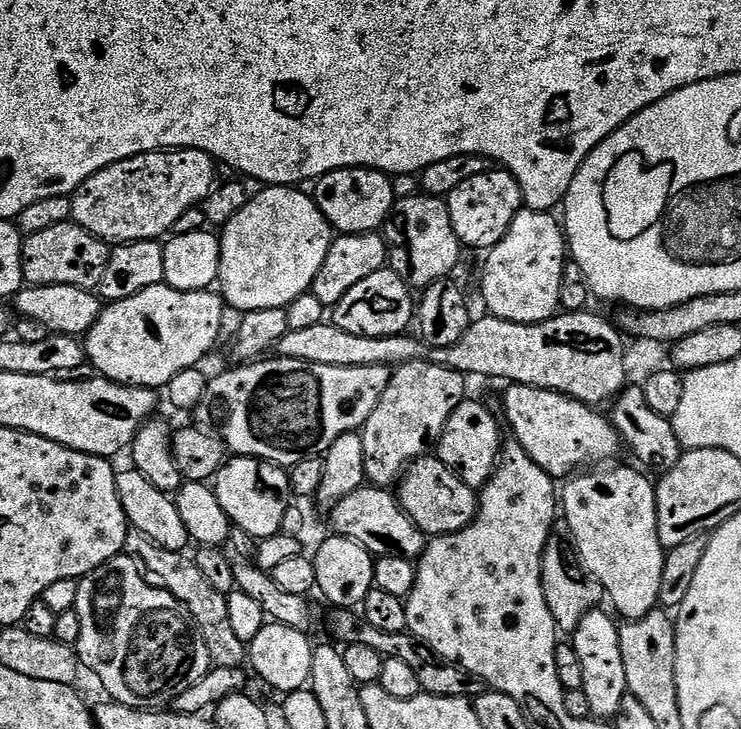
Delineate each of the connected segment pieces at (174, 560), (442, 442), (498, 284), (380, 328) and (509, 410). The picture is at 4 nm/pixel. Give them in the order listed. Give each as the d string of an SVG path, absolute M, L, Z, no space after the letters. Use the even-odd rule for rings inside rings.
M129 531L124 543L123 555L129 556L141 572L144 573L144 581L155 588L164 588L178 602L182 602L196 623L196 631L200 634L200 643L203 651L212 659L211 663L218 668L240 668L246 660L246 645L234 629L230 627L230 610L228 609L228 597L223 592L214 590L197 566L195 559L184 552L171 552L162 550L150 538L146 538L140 532Z
M465 398L450 414L444 432L434 445L434 455L466 486L481 489L488 483L502 455L500 424L496 416L484 404Z
M524 206L510 222L510 230L487 253L480 292L491 315L518 322L546 322L561 311L560 291L566 263L566 233L552 212L539 212Z
M385 266L370 278L362 278L358 286L350 286L346 294L331 309L331 323L346 330L346 334L364 336L368 332L381 332L384 336L399 336L409 331L414 324L414 292L402 277Z
M509 383L505 388L508 389L504 392L504 412L516 435L513 436L515 443L520 444L525 454L542 466L549 476L568 478L585 466L603 465L622 448L611 419L607 415L599 416L595 407L571 400L560 392L531 388L525 384Z

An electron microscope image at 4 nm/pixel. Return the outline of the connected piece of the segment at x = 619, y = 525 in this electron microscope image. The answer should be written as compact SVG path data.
M612 466L573 475L565 483L569 484L562 488L562 516L568 519L580 567L604 587L605 597L612 599L625 621L641 620L659 605L662 590L666 549L658 538L656 489L643 471L608 467Z

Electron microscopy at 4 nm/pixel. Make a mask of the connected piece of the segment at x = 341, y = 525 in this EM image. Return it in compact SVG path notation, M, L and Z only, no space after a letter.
M365 486L354 490L352 494L346 494L346 498L331 505L331 531L337 536L345 536L358 542L373 557L401 556L415 561L424 553L424 531L416 527L416 523L405 514L399 499L388 492L391 491L384 486Z

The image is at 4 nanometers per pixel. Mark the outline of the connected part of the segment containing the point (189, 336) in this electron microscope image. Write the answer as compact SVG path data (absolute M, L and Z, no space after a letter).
M155 284L134 298L113 300L100 309L100 316L83 337L84 354L89 365L97 368L99 375L116 384L130 384L134 388L163 389L165 384L187 368L197 367L200 359L211 350L220 336L224 324L226 305L215 291L183 292L174 290L169 284Z

